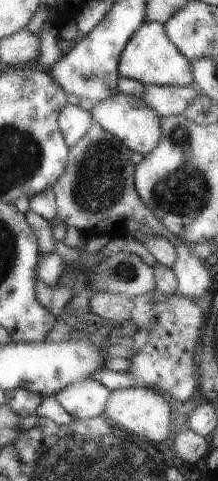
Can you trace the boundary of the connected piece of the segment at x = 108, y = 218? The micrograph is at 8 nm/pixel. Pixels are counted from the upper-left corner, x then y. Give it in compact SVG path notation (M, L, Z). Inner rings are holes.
M93 123L91 128L70 147L68 161L63 174L52 186L56 198L56 218L62 226L78 228L86 237L91 234L110 235L112 238L124 235L133 235L145 232L148 235L157 235L170 240L173 244L183 241L171 234L162 222L153 214L153 211L142 201L134 185L135 164L131 161L132 152L107 132L99 123Z

